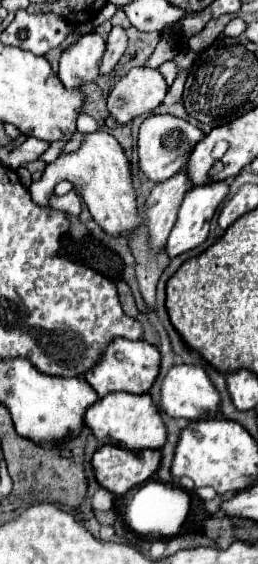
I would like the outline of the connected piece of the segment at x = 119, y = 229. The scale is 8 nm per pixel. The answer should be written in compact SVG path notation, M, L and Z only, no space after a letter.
M94 131L88 133L86 141L76 153L60 155L54 163L46 165L44 175L40 181L34 181L29 187L29 193L38 205L48 205L48 197L54 191L54 185L62 179L68 179L74 189L82 195L86 201L94 221L112 237L128 237L132 235L140 225L138 205L136 205L136 193L132 185L132 173L130 173L130 161L120 147L120 143L106 131Z

